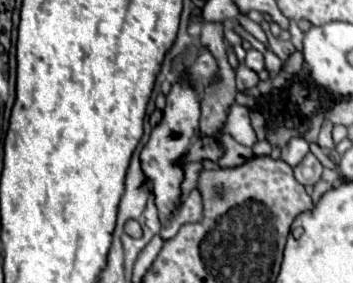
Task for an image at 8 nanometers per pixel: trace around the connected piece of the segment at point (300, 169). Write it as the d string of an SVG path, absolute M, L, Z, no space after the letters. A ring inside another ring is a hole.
M307 153L305 159L295 167L295 179L303 185L315 185L321 179L323 165L313 153Z

